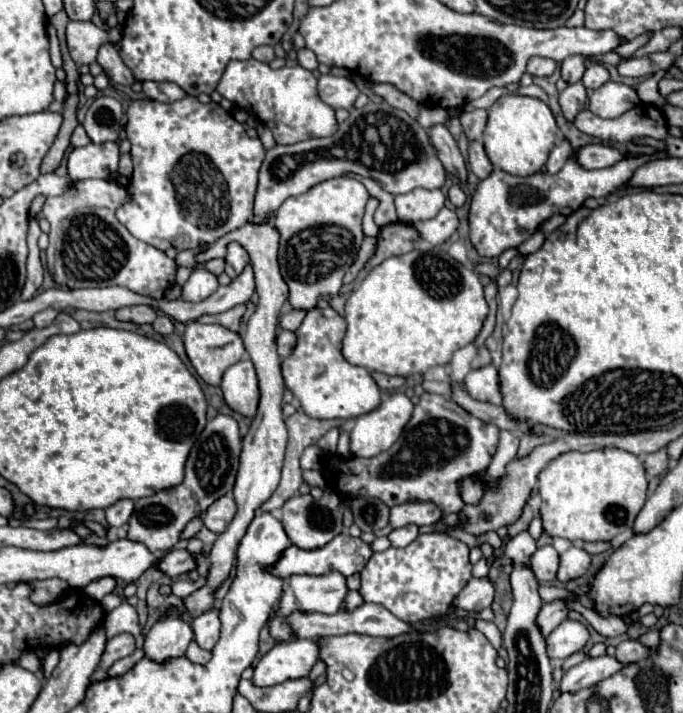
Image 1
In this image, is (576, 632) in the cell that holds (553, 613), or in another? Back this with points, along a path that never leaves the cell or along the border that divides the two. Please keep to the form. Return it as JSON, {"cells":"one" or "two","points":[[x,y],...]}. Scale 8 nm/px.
{"cells":"two","points":[[546,638],[548,638],[548,635],[552,634],[552,631],[556,630],[556,627],[560,626],[560,623],[563,623],[568,618]]}

